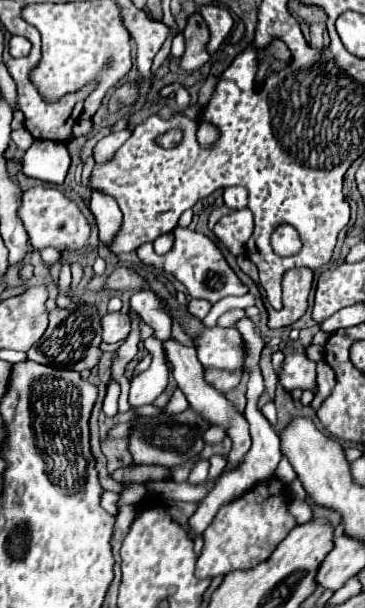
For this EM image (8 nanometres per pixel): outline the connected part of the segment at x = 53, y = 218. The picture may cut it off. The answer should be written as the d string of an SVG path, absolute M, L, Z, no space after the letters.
M31 187L23 193L23 205L19 209L19 217L23 219L23 225L33 239L33 249L41 251L45 247L53 247L61 253L81 249L91 233L91 225L87 217L81 213L77 203L69 197L65 197L55 187Z

